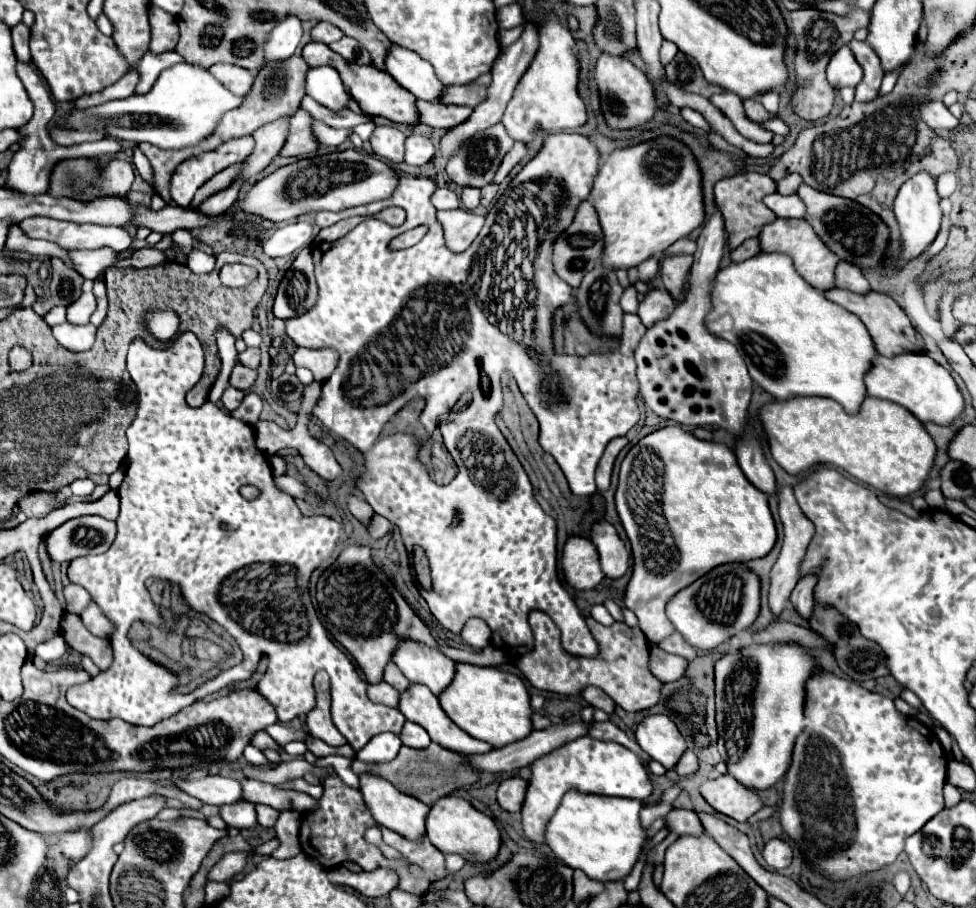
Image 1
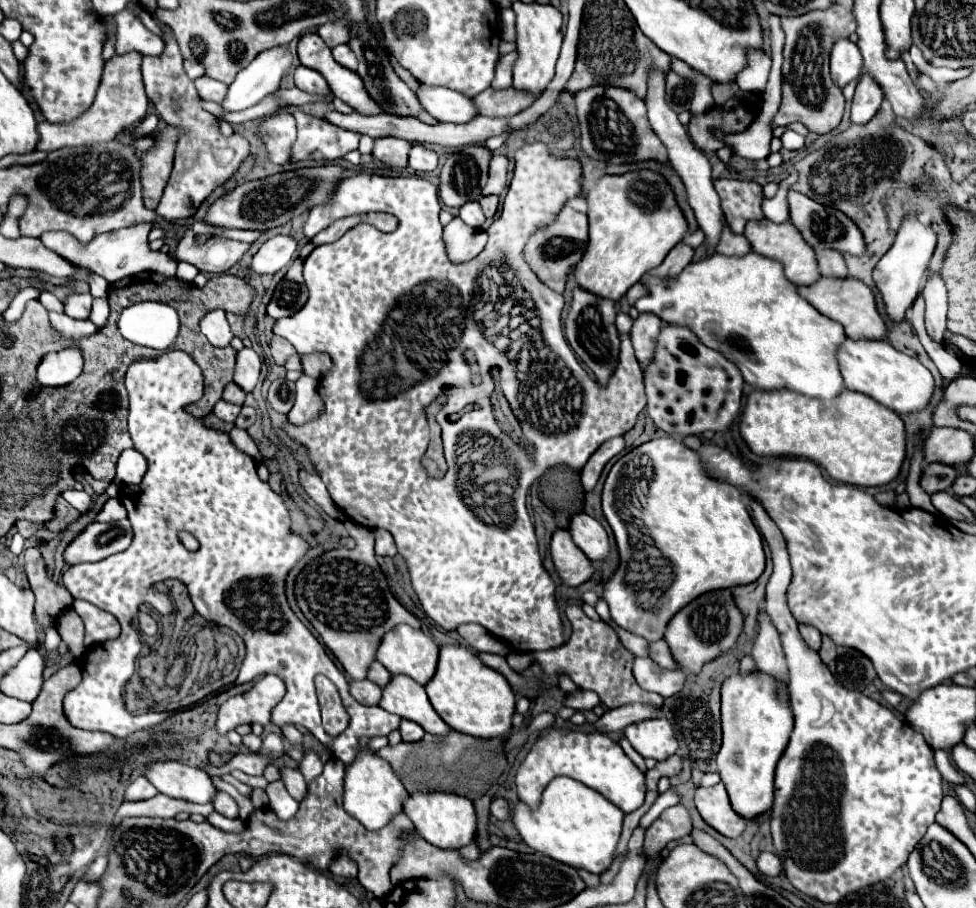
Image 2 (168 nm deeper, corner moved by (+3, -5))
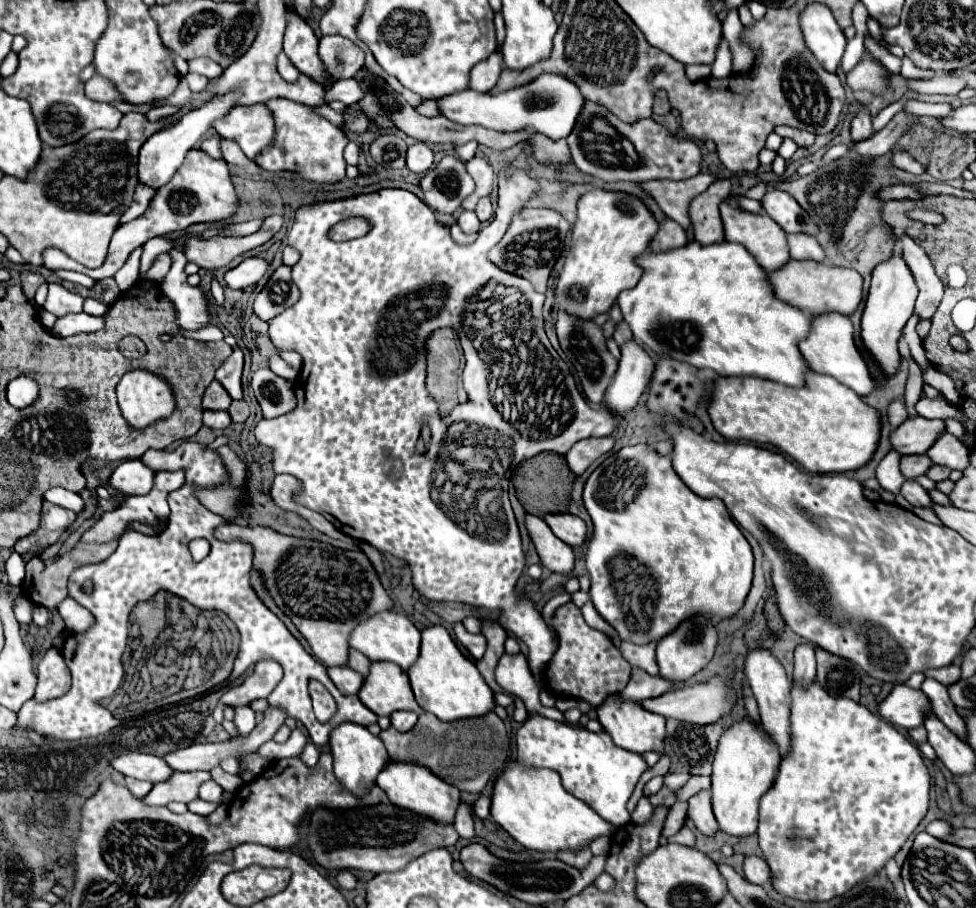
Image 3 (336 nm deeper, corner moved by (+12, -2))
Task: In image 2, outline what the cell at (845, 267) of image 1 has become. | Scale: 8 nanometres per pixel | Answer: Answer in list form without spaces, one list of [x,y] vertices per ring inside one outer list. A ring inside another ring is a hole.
[[[817,251],[817,261],[819,261],[821,275],[833,277],[833,279],[847,279],[849,277],[845,259],[839,251]]]

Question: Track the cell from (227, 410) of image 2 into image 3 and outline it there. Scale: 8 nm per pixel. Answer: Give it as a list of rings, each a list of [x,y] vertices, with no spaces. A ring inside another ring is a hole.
[[[206,410],[202,422],[204,422],[204,426],[208,426],[208,428],[212,428],[212,430],[224,430],[224,428],[230,424],[230,416],[228,416],[228,412],[224,412],[224,410],[220,410],[220,412]]]

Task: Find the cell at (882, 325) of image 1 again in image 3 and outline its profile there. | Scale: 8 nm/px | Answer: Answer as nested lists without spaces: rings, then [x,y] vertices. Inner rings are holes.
[[[790,260],[776,272],[770,272],[768,282],[772,286],[772,292],[776,292],[778,300],[796,306],[802,312],[808,310],[812,316],[818,316],[830,310],[836,310],[848,316],[852,310],[858,308],[862,300],[862,280],[856,270],[826,266],[814,260]]]

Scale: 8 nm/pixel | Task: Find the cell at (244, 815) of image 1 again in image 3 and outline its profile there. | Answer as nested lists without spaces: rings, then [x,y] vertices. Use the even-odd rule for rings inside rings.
[[[208,780],[200,786],[200,798],[202,800],[208,800],[208,802],[218,802],[222,796],[222,788],[214,782],[214,780]]]

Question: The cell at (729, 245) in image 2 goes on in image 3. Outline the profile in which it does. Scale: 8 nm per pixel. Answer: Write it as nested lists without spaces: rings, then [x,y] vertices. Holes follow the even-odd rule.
[[[716,180],[704,194],[696,196],[688,204],[688,214],[692,220],[694,238],[700,244],[716,244],[724,240],[724,228],[718,212],[718,204],[728,198],[730,180]]]

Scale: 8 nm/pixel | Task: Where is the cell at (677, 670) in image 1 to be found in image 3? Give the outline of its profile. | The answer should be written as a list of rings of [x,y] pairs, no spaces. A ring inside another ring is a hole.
[[[640,668],[632,670],[630,682],[628,686],[620,692],[622,698],[626,700],[648,700],[648,698],[658,698],[662,694],[666,694],[672,688],[672,684],[660,676],[648,676],[644,672],[640,672]]]

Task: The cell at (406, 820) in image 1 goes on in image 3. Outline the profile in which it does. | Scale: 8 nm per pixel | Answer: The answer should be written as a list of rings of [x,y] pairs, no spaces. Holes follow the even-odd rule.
[[[352,722],[338,724],[330,732],[330,750],[332,750],[332,756],[334,756],[336,778],[340,780],[340,784],[344,784],[344,788],[352,790],[356,796],[364,796],[368,792],[368,788],[374,784],[378,772],[388,762],[388,752],[384,748],[382,740],[378,736],[370,734],[366,726],[352,724]]]

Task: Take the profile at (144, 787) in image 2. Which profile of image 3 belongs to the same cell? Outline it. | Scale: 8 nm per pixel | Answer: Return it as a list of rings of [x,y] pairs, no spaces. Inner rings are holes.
[[[126,778],[126,786],[128,786],[128,790],[136,798],[144,798],[152,790],[152,784],[148,780],[132,780],[132,778]]]

